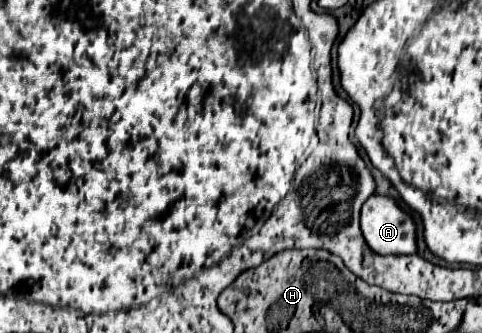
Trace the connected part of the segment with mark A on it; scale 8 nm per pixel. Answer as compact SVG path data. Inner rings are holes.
M372 194L362 206L360 226L362 226L362 234L368 242L368 246L372 246L378 254L382 254L382 256L416 254L416 226L414 226L414 220L392 198Z

